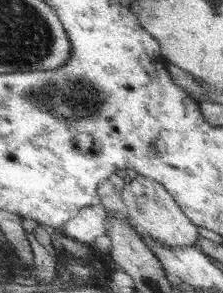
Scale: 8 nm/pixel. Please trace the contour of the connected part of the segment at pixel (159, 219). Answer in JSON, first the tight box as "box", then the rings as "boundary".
{"box":[122,176,200,247],"boundary":[[[146,176],[137,177],[127,185],[122,194],[123,201],[129,209],[129,218],[147,230],[153,238],[172,247],[195,246],[200,242],[199,228],[181,209],[175,197],[169,193],[165,185]]]}

